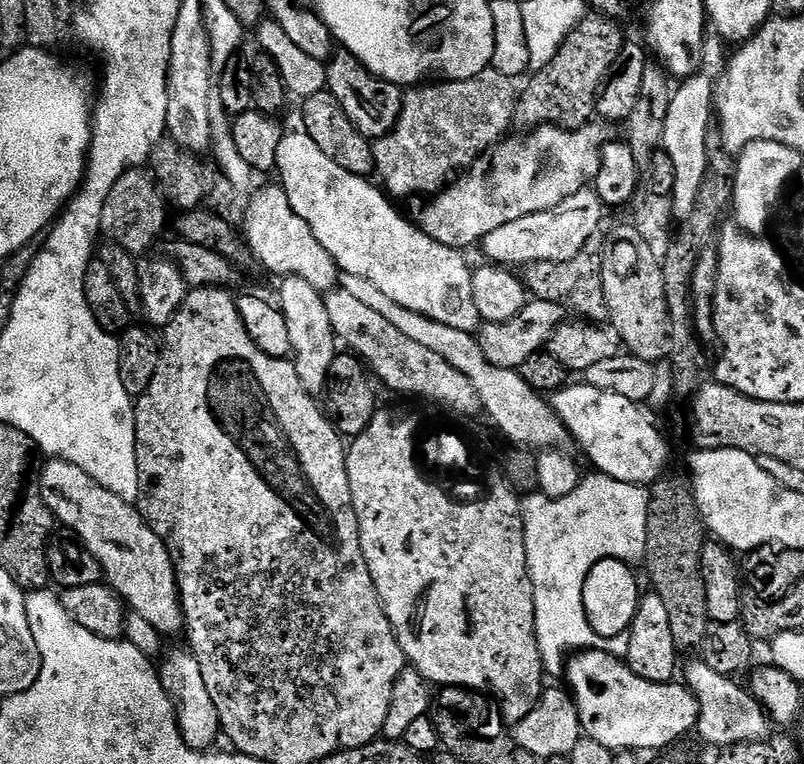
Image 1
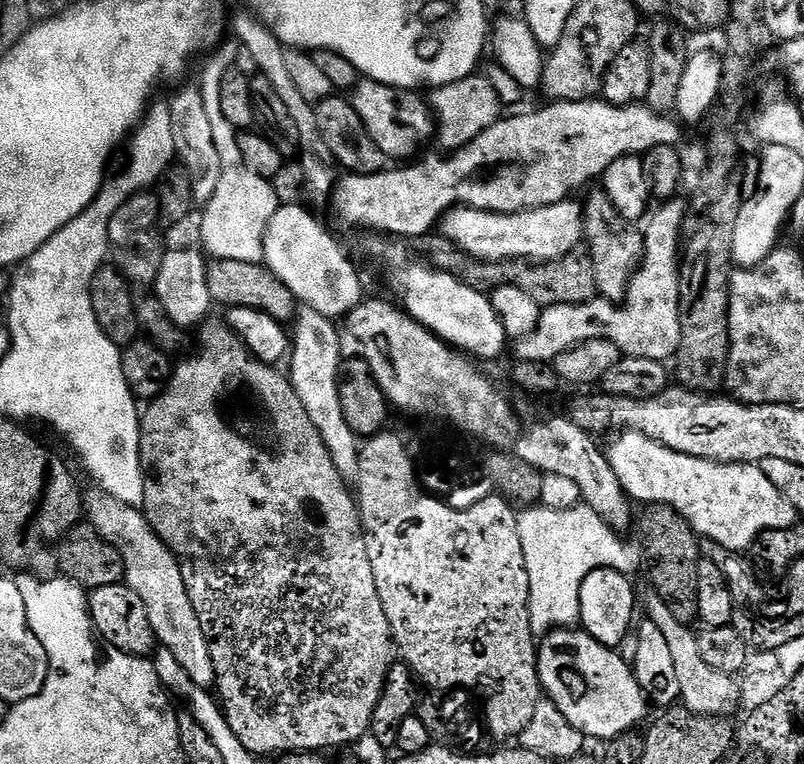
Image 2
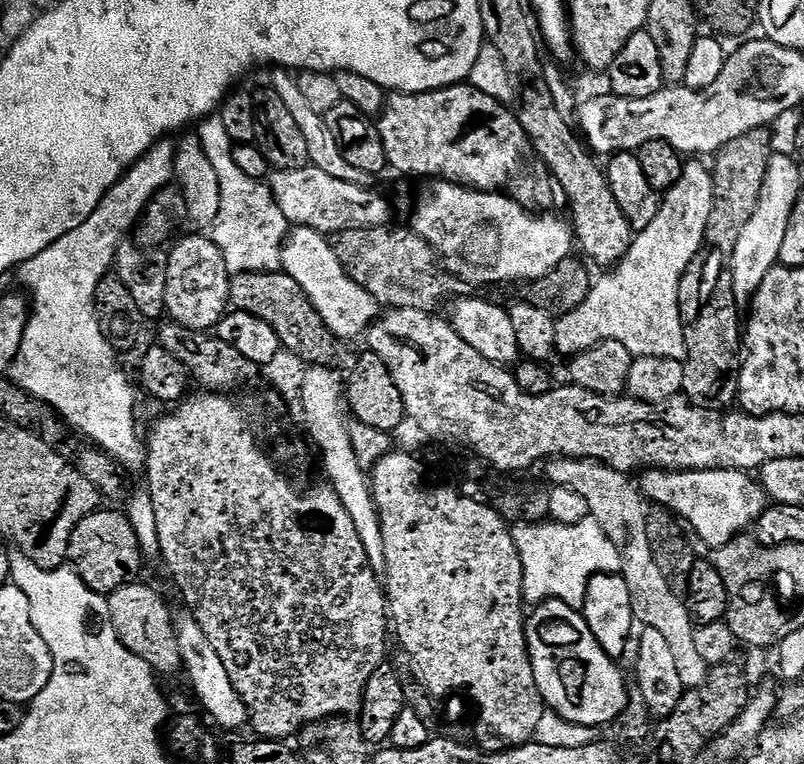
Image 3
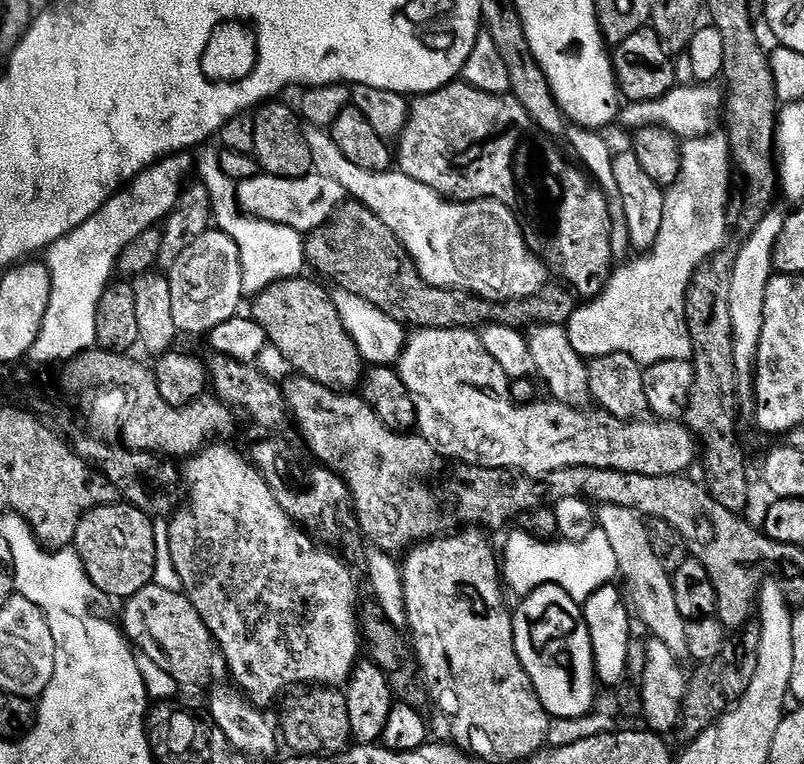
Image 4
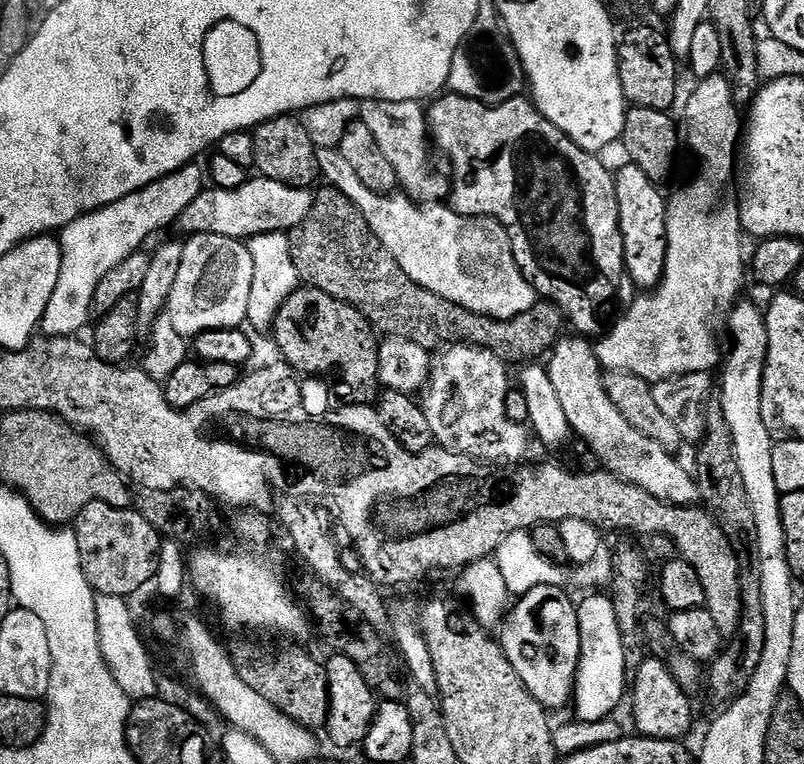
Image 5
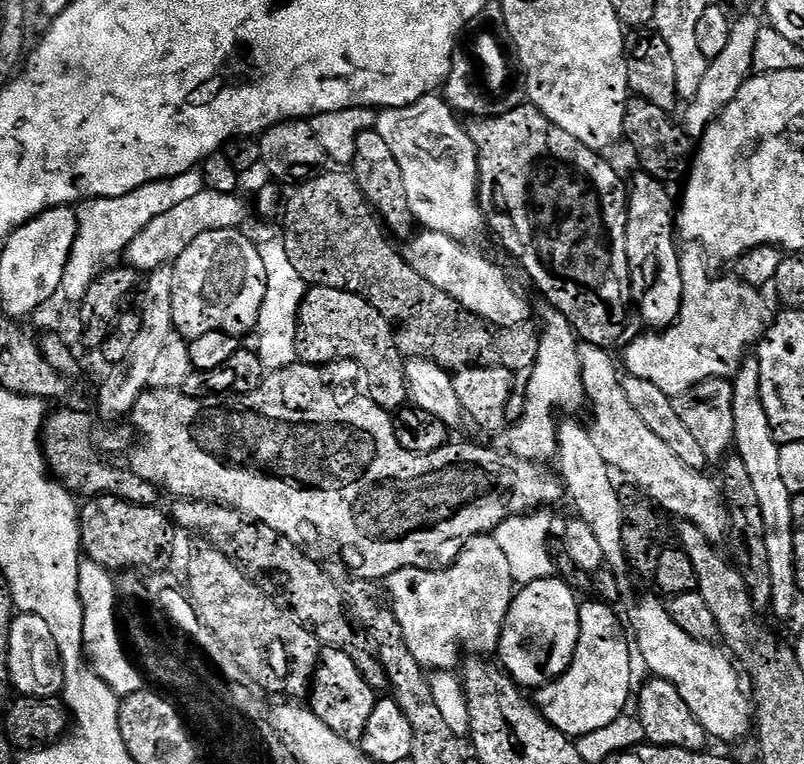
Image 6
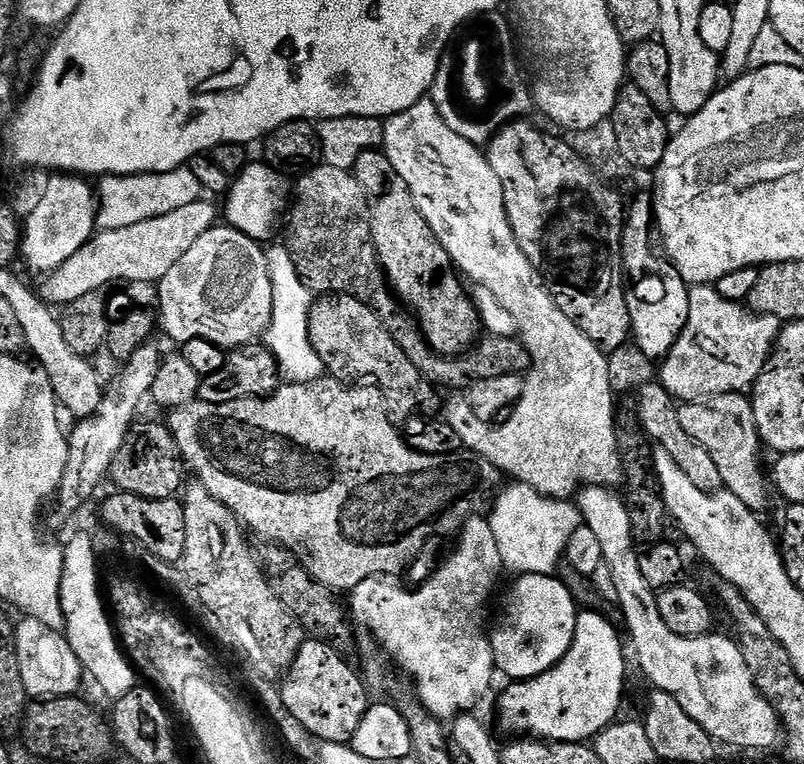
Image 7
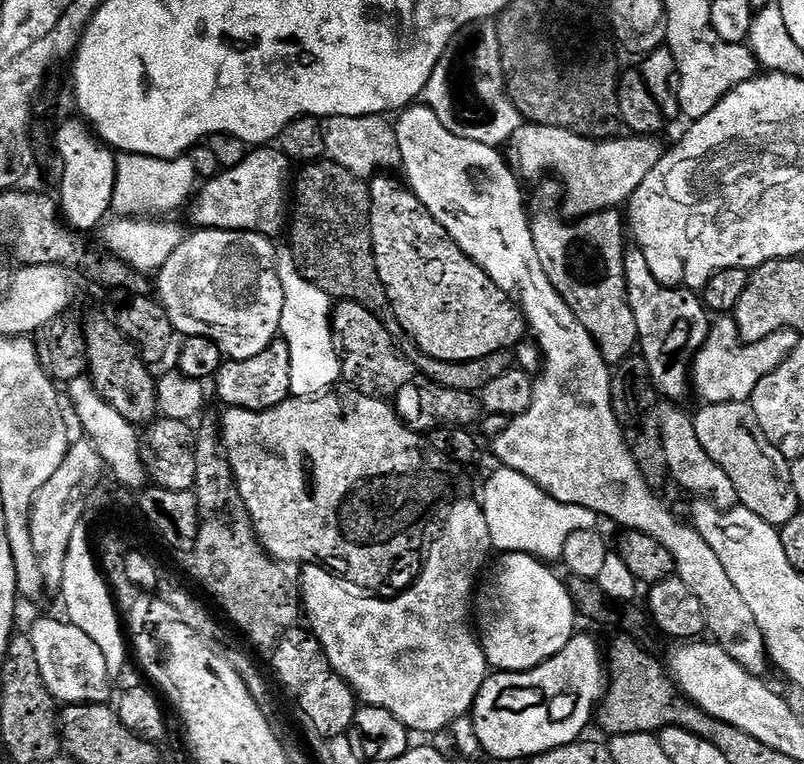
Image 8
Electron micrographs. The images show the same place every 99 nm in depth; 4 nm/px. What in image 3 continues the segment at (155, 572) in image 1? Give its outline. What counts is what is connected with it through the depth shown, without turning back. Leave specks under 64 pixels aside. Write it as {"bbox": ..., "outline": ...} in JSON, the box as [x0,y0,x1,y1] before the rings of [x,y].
{"bbox":[174,610,249,730],"outline":[[[187,610],[177,611],[174,616],[178,650],[181,651],[181,665],[188,672],[188,678],[194,688],[194,692],[203,706],[210,714],[211,718],[226,730],[236,730],[249,723],[248,708],[244,700],[234,690],[230,676],[226,671],[226,666],[222,663],[222,658],[218,658],[218,650],[210,646],[210,638],[198,626],[198,622],[192,617],[192,613]]]}

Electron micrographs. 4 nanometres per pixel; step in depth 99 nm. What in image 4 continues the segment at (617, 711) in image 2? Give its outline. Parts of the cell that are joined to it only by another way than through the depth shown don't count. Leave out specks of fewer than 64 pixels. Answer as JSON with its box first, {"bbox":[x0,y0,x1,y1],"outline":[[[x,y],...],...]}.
{"bbox":[512,584,598,720],"outline":[[[553,584],[535,588],[519,601],[520,605],[514,608],[512,625],[514,626],[514,646],[518,650],[518,658],[542,702],[549,717],[561,720],[562,718],[578,718],[586,716],[597,707],[596,688],[598,677],[596,674],[596,655],[592,652],[590,630],[586,626],[584,609],[581,605]]]}

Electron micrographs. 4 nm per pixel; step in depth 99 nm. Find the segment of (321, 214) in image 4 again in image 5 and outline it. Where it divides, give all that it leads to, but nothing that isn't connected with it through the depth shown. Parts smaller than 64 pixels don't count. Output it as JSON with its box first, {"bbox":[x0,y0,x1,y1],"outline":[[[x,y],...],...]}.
{"bbox":[179,178,314,241],"outline":[[[249,178],[234,190],[209,187],[198,194],[194,202],[179,218],[179,227],[201,236],[209,232],[215,236],[225,236],[231,240],[249,241],[252,237],[272,232],[287,233],[288,228],[299,229],[313,206],[314,196],[303,188],[291,188],[277,180]]]}

